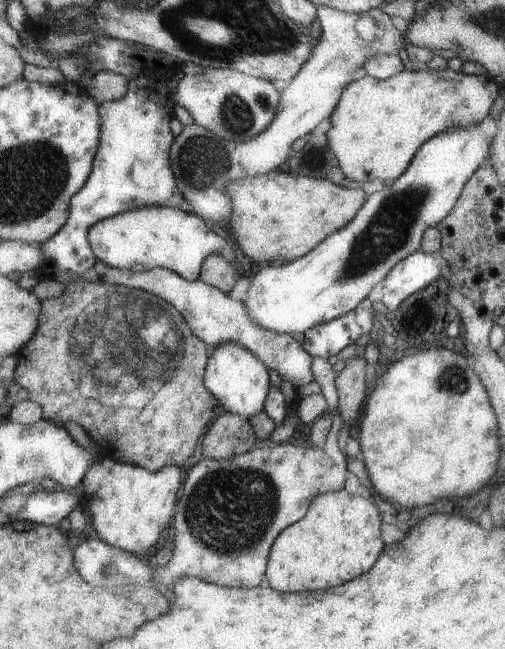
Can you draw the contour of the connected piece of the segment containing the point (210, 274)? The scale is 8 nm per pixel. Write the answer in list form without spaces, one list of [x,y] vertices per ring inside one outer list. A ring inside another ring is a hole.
[[[212,255],[203,262],[202,272],[199,273],[198,279],[227,294],[240,276],[242,276],[242,266],[232,267],[231,262],[223,256]]]

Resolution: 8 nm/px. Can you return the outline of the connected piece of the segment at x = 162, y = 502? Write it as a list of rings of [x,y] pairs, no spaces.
[[[103,457],[99,463],[92,465],[82,484],[84,500],[89,504],[91,522],[98,538],[146,559],[142,552],[158,542],[162,530],[175,518],[174,508],[177,508],[176,498],[182,482],[180,469],[176,465],[168,465],[152,472],[110,457]]]

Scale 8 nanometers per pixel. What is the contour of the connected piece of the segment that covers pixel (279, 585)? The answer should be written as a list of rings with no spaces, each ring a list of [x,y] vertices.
[[[344,488],[316,496],[304,518],[287,526],[274,542],[266,572],[269,586],[285,593],[331,589],[370,570],[385,548],[380,540],[380,526],[383,524],[374,503],[362,496],[352,496]]]

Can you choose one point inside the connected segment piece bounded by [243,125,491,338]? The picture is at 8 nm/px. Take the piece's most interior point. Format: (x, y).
(339, 273)

